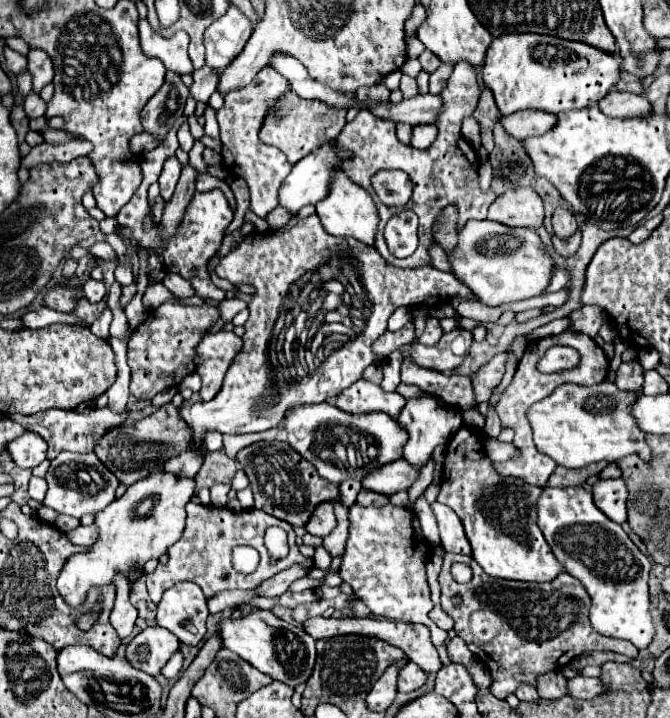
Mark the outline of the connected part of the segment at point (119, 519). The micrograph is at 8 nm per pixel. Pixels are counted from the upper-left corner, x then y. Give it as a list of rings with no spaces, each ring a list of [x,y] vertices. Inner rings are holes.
[[[158,472],[138,480],[124,492],[124,496],[100,510],[94,518],[98,526],[96,542],[88,548],[88,552],[74,554],[60,570],[58,592],[66,604],[80,608],[86,602],[90,588],[112,586],[116,574],[136,582],[140,572],[144,572],[144,564],[148,560],[158,560],[168,550],[168,546],[172,546],[182,536],[186,520],[184,506],[190,502],[192,494],[192,478]]]

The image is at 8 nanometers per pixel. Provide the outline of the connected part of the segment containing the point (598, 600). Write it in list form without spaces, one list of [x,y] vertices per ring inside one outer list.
[[[584,486],[544,488],[536,510],[540,530],[556,560],[584,584],[592,598],[592,628],[606,636],[626,638],[636,648],[646,648],[654,636],[648,594],[650,560],[634,546],[620,524],[596,508],[592,494]]]

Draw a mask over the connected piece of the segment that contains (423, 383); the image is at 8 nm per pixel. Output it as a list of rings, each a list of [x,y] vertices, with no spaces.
[[[410,342],[408,346],[402,346],[402,382],[404,384],[414,384],[418,388],[422,388],[424,392],[430,392],[434,396],[438,396],[440,400],[444,400],[446,404],[466,410],[474,406],[474,394],[472,394],[472,382],[468,376],[460,376],[460,374],[442,374],[438,370],[424,370],[422,366],[416,366],[416,362],[412,362],[410,352],[412,352],[414,342]]]

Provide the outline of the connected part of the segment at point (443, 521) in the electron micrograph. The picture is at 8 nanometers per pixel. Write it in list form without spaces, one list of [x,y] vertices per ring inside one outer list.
[[[438,500],[430,508],[438,520],[444,550],[446,552],[458,552],[458,554],[470,554],[470,544],[468,544],[468,538],[464,534],[462,522],[456,516],[456,512],[452,508],[440,504]]]

